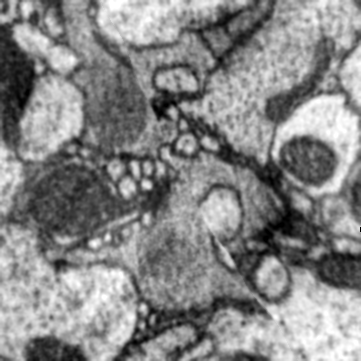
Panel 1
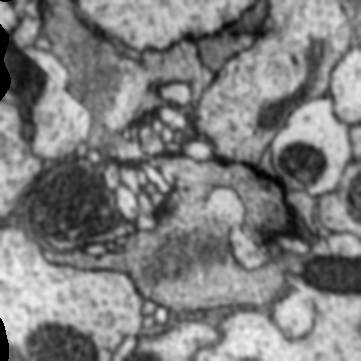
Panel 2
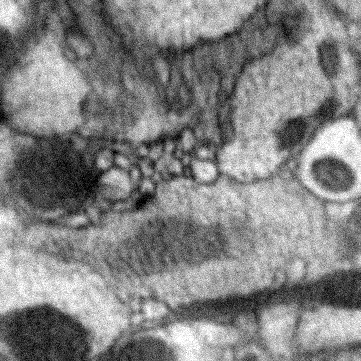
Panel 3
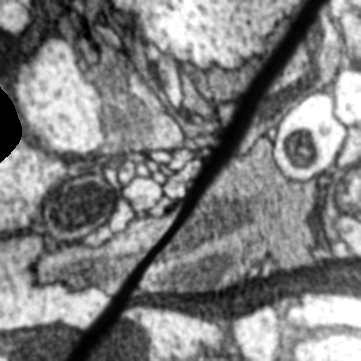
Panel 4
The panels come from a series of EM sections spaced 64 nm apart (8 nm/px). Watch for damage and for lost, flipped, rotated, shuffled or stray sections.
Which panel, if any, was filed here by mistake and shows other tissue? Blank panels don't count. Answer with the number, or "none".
none

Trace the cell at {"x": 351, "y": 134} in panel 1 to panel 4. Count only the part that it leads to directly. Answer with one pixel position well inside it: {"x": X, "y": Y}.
{"x": 306, "y": 144}

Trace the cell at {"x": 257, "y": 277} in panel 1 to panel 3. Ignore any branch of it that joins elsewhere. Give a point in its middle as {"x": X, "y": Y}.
{"x": 277, "y": 324}

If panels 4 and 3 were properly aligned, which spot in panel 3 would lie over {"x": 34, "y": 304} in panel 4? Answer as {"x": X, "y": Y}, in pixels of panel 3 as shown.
{"x": 21, "y": 284}

